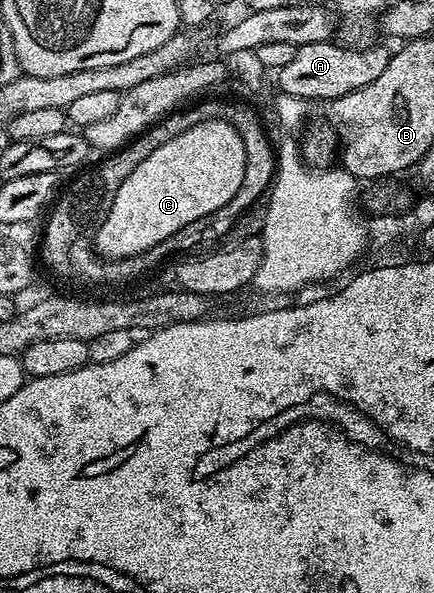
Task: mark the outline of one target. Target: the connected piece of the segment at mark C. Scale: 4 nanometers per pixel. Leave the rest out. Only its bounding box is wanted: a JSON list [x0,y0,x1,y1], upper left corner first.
[94,118,245,259]

